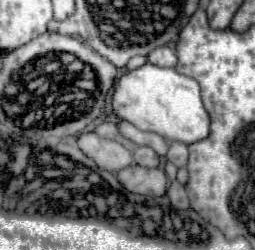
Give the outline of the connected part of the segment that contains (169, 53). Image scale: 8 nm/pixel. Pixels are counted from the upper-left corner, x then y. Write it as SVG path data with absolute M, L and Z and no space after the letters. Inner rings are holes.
M160 46L160 48L152 50L152 54L148 54L148 62L154 66L172 68L172 66L176 66L176 54L170 46Z

